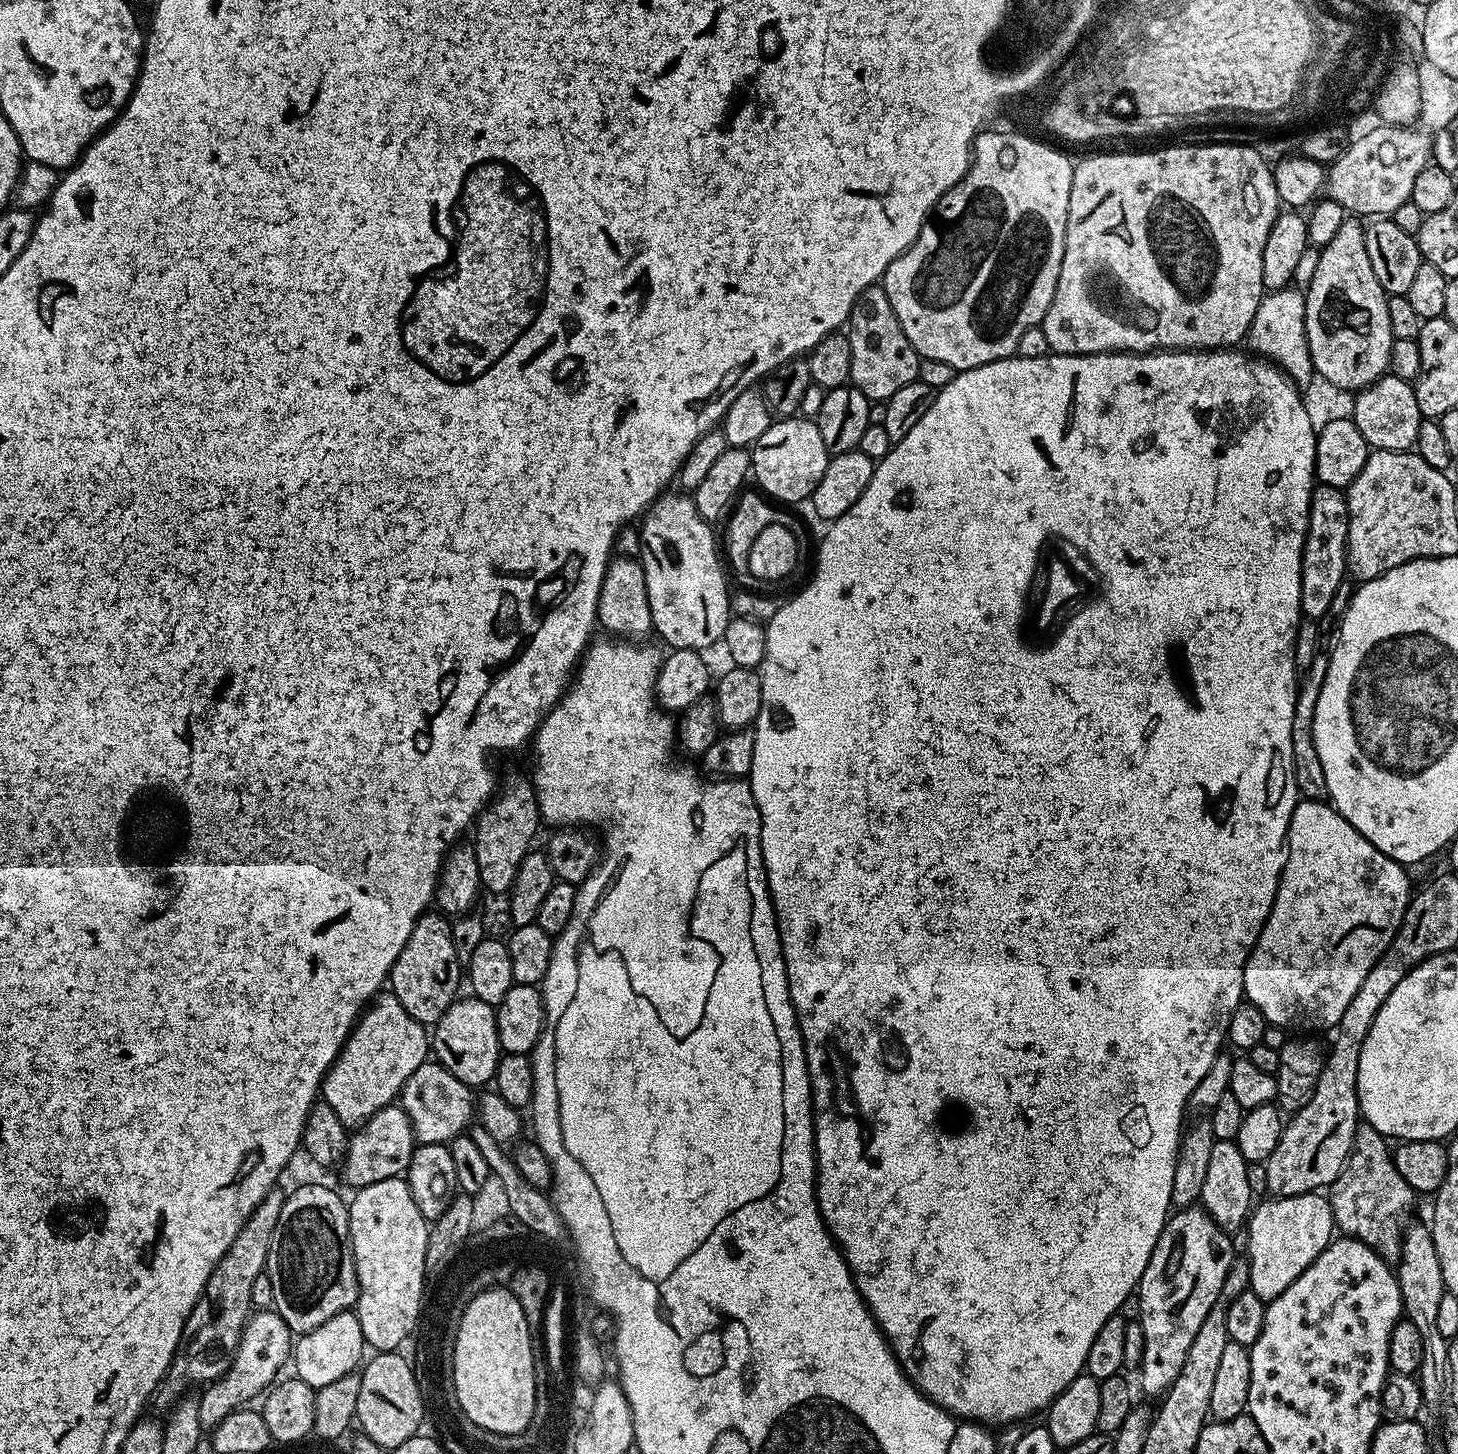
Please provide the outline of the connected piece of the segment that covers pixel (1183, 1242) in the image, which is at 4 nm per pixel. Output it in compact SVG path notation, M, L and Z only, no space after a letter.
M1200 1206L1173 1211L1165 1222L1162 1234L1154 1246L1154 1254L1150 1254L1150 1262L1138 1285L1139 1321L1144 1335L1144 1349L1138 1375L1140 1388L1146 1395L1159 1397L1168 1391L1174 1378L1178 1378L1178 1370L1182 1370L1182 1362L1186 1362L1186 1353L1202 1327L1202 1322L1206 1322L1206 1314L1210 1314L1212 1307L1221 1299L1222 1282L1226 1282L1228 1267L1234 1259L1232 1240L1233 1237L1222 1231Z

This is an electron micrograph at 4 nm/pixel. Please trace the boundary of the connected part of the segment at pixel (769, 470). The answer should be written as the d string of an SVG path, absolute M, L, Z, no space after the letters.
M799 415L791 416L788 420L776 420L771 424L762 438L750 445L750 455L751 479L760 483L759 491L765 497L781 505L796 504L799 500L807 501L818 486L822 474L826 474L830 459L826 442L822 442L822 434L815 419L801 418Z

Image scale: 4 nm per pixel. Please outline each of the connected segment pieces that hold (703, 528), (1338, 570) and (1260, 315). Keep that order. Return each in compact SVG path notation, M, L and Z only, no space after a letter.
M671 492L661 494L638 524L642 538L642 550L638 559L646 574L652 626L655 635L660 635L672 648L705 650L711 644L719 645L724 639L724 631L730 619L730 587L724 581L725 565L722 563L721 553L720 556L716 553L713 525L698 514L695 499L691 495Z
M1317 483L1312 490L1310 498L1310 518L1308 519L1308 533L1306 542L1302 550L1302 562L1300 563L1300 573L1302 582L1300 583L1300 611L1307 619L1320 621L1330 609L1330 602L1333 601L1334 594L1338 591L1338 586L1342 585L1346 579L1348 571L1348 497L1343 491L1329 484Z
M1296 286L1269 291L1260 299L1246 340L1247 343L1252 343L1253 353L1275 362L1297 385L1304 386L1308 379L1313 379L1312 359L1304 325L1304 292L1296 289Z

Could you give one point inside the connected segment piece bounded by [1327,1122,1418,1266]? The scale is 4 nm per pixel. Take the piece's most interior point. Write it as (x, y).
(1370, 1201)

